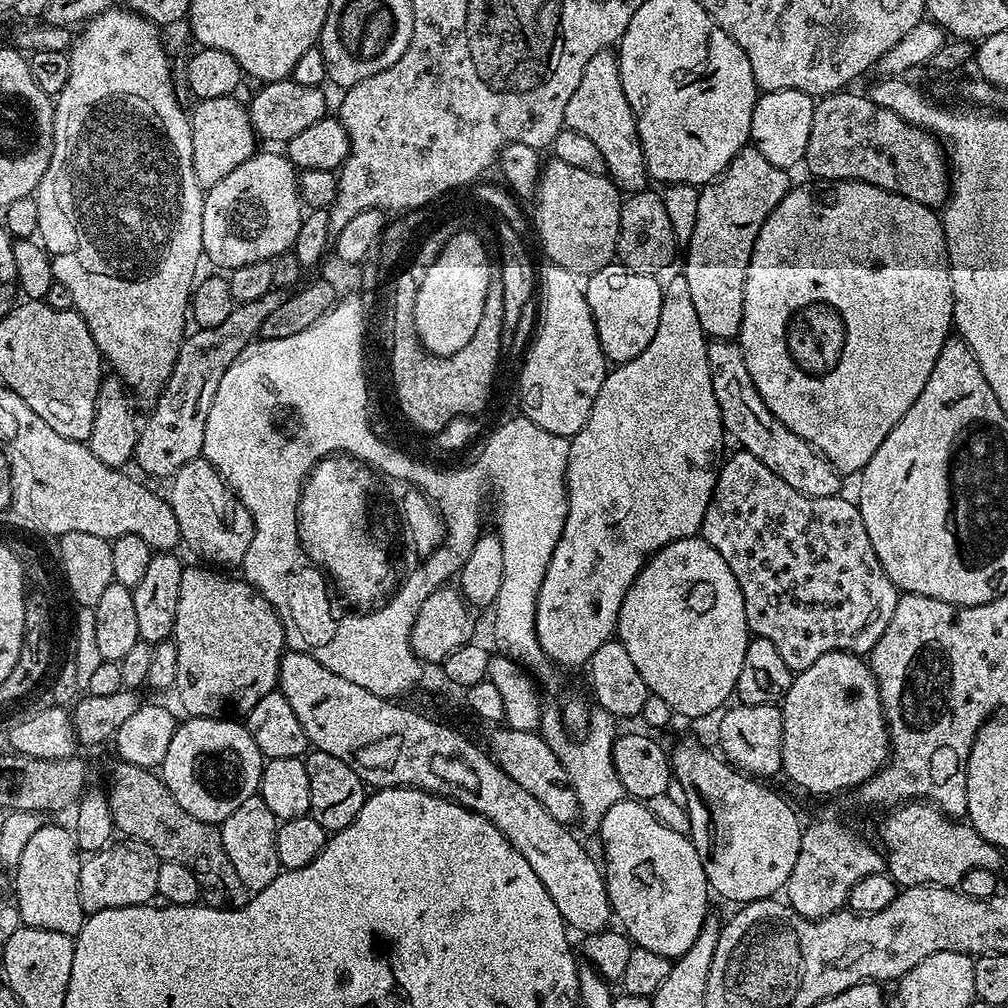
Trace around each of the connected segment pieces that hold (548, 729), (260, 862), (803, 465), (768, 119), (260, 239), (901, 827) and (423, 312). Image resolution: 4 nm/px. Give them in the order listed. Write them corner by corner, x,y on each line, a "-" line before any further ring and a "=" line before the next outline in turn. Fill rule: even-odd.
593,711
590,716
590,730
584,732
579,738
569,735
564,725
559,722
547,724
543,725
542,735
554,750
554,754
558,754
558,762
562,762
574,786
574,794
578,794
579,823
584,823
585,830
592,832
596,827
604,824
606,810
610,810
614,802
623,800
626,796
622,782
618,778
618,770
614,770
612,757
612,742
618,735
617,721
609,712
=
259,794
246,798
246,802
242,802
242,806
238,806
238,810
234,810
234,814
230,814
230,818
219,825
222,846
226,846
226,855
234,865
238,878
242,878
242,882
248,887
249,893
260,892
281,874
276,845
277,827
276,816
=
712,340
708,346
710,358
710,382
714,382
714,398
718,398
718,410
722,414
725,433
737,440
743,451
754,454
762,466
770,466
782,482
794,486
803,496
826,498
837,495
841,491
841,473
815,448
806,443
794,430
782,426
774,414
762,402
758,390
754,386
754,378
750,378
750,370
746,370
746,358
742,358
739,343
731,340
=
774,90
760,92
754,106
754,118
750,118
750,144
772,165
792,170
806,154
806,142
810,142
810,126
818,111
813,97
802,90
=
257,151
256,155
251,156
246,162
242,162
242,166
238,166
234,170
230,170
230,174
226,174
226,178
222,178
222,182
218,182
214,187
207,189
204,194
204,205
202,206
202,246
204,247
204,256
212,264
224,268
220,270
231,270
238,266
250,266
250,262
262,262
263,260
272,260
278,254
289,251
292,243
298,238
298,230
300,229
300,221
302,219
302,201
300,198
300,189
298,187
298,170
288,161
287,155
276,152
=
905,802
889,811
888,816
880,824
880,841
878,841
879,847
884,853
884,862
886,865
886,871
893,880
896,881
897,885
901,889
913,888
914,886
922,886
923,884
931,884
937,888
956,888
960,883
960,879
972,868
991,868
993,870
999,869
1000,859
1002,859
1002,853
999,848
995,848
990,842
986,842
986,838
982,838
982,834
978,834
978,830
972,828
971,823
965,822
960,818
953,818
944,815
940,811
937,805
931,802
=
463,230
444,243
437,260
423,272
419,284
416,285
414,326
424,349
433,352
435,356
449,356
458,354
458,350
462,350
462,346
466,346
466,342
474,338
474,330
478,330
478,322
482,319
482,306
486,306
486,290
490,286
490,274
493,270
475,231

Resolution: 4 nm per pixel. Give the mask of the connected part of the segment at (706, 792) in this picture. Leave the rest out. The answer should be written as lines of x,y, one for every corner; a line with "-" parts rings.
690,736
680,739
669,751
673,779
682,786
686,795
685,808
690,814
692,845
698,850
709,889
715,895
717,893
730,902
736,902
738,906
769,899
787,885
790,873
794,870
803,823
800,824
793,808
778,793
762,785
765,783
759,779
735,769
713,752

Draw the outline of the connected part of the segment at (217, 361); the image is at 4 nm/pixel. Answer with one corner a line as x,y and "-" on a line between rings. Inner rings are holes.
280,290
267,292
262,294
262,298
254,298
254,302
236,304
230,318
224,319
219,326
196,328
185,335
178,350
178,358
174,362
174,370
165,382
159,399
151,405
149,412
152,413
149,414
148,421
145,424
143,421
138,432
134,464
137,464
146,475
171,478
178,469
186,466
186,462
201,459
206,438
206,418
210,414
214,394
218,394
218,382
222,382
222,374
226,374
226,370
230,370
230,362
234,362
234,358
238,358
238,354
242,354
242,350
246,350
246,346
257,339
262,322
282,305
285,297
285,293

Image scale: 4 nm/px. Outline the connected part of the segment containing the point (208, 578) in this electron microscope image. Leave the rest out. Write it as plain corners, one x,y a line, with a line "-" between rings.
212,566
185,567
182,587
178,590
178,610
174,618
172,636
178,646
178,674
174,693
189,717
227,717
229,714
246,714
258,706
258,698
266,698
277,687
280,660
286,651
284,627
280,615
266,602
247,580
227,576
227,571

